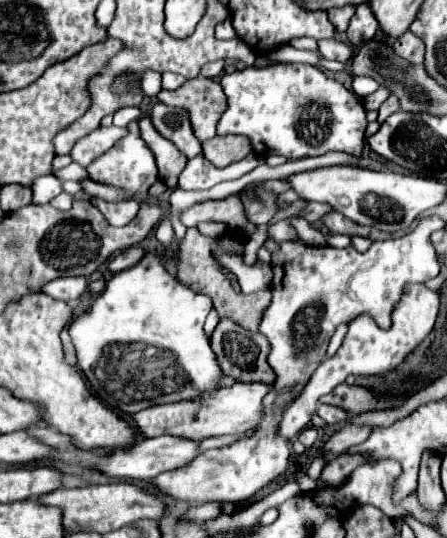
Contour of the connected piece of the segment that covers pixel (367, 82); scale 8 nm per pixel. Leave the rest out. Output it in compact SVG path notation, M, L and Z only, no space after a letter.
M353 77L353 91L359 97L367 97L369 93L375 93L379 89L377 81L371 77Z

